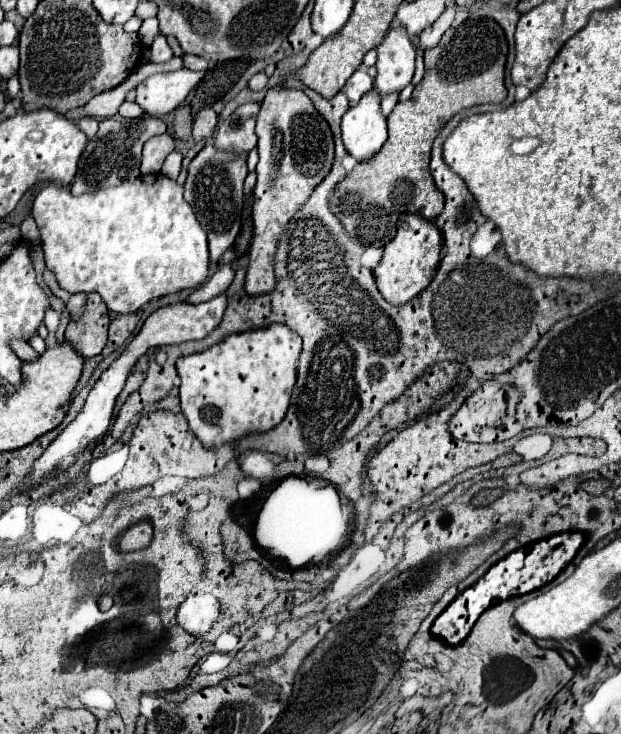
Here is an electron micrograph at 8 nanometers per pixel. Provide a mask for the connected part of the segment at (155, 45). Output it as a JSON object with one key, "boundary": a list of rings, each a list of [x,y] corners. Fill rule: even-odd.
{"boundary":[[[158,34],[150,46],[150,52],[152,52],[152,62],[168,62],[172,58],[172,48],[168,46],[166,42],[166,36],[164,34]]]}

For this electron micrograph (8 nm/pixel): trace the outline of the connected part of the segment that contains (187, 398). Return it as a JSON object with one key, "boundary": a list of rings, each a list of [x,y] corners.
{"boundary":[[[268,324],[264,328],[230,334],[204,352],[178,358],[176,370],[180,376],[182,412],[194,434],[198,434],[198,440],[204,446],[222,446],[222,442],[236,440],[244,434],[266,432],[278,426],[286,416],[288,402],[296,384],[296,364],[300,352],[302,338],[294,330],[284,324]]]}

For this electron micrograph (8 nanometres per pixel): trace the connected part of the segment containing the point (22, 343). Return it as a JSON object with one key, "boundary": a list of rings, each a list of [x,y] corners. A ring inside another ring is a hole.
{"boundary":[[[10,340],[10,348],[16,352],[16,356],[20,360],[30,360],[30,358],[38,358],[38,352],[32,350],[32,346],[26,340]]]}

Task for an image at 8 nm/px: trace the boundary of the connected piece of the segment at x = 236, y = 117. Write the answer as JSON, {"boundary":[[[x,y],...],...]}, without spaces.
{"boundary":[[[248,102],[238,106],[218,128],[216,146],[220,150],[250,152],[256,146],[256,116],[260,112],[260,102]]]}

